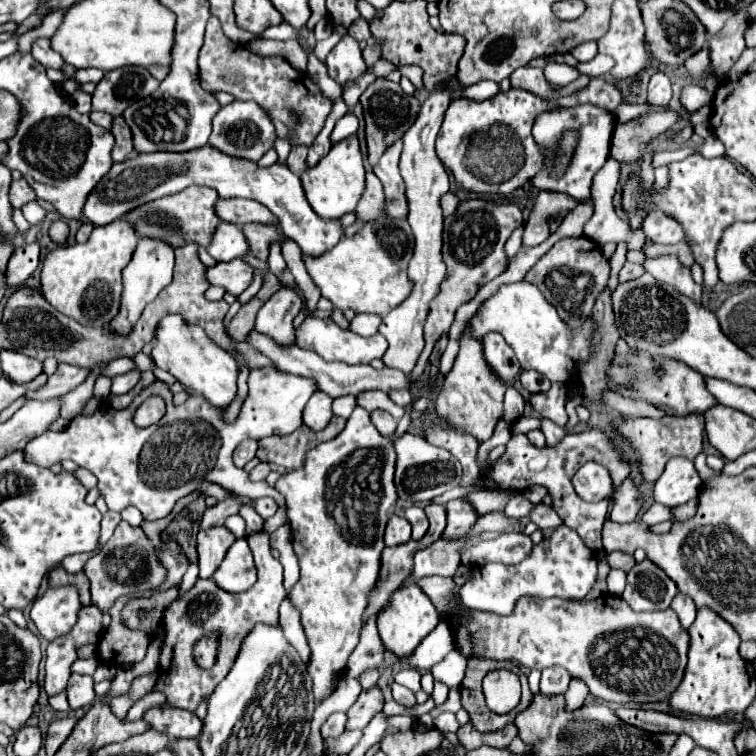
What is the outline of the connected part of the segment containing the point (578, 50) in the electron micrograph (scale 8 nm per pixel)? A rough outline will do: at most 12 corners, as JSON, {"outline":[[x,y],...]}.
{"outline":[[584,42],[570,52],[578,62],[596,56],[596,42]]}

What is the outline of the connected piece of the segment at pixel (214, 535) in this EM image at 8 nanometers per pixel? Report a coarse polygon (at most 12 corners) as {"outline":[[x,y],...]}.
{"outline":[[228,528],[198,532],[200,578],[212,578],[234,536]]}

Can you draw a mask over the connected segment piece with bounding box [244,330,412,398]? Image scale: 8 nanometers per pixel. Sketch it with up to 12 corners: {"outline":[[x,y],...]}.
{"outline":[[250,330],[248,342],[330,398],[412,386],[400,370],[326,362]]}

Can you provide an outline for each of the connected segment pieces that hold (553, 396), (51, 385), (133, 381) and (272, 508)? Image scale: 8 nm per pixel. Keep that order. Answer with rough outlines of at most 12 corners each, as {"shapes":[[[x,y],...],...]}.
{"shapes":[[[552,384],[548,394],[528,402],[542,418],[566,426],[566,388]],[[60,364],[44,388],[28,398],[48,400],[72,392],[88,378],[88,368]],[[138,370],[112,378],[110,394],[126,394],[140,380]],[[258,498],[256,512],[266,520],[274,516],[278,504],[274,498]]]}

